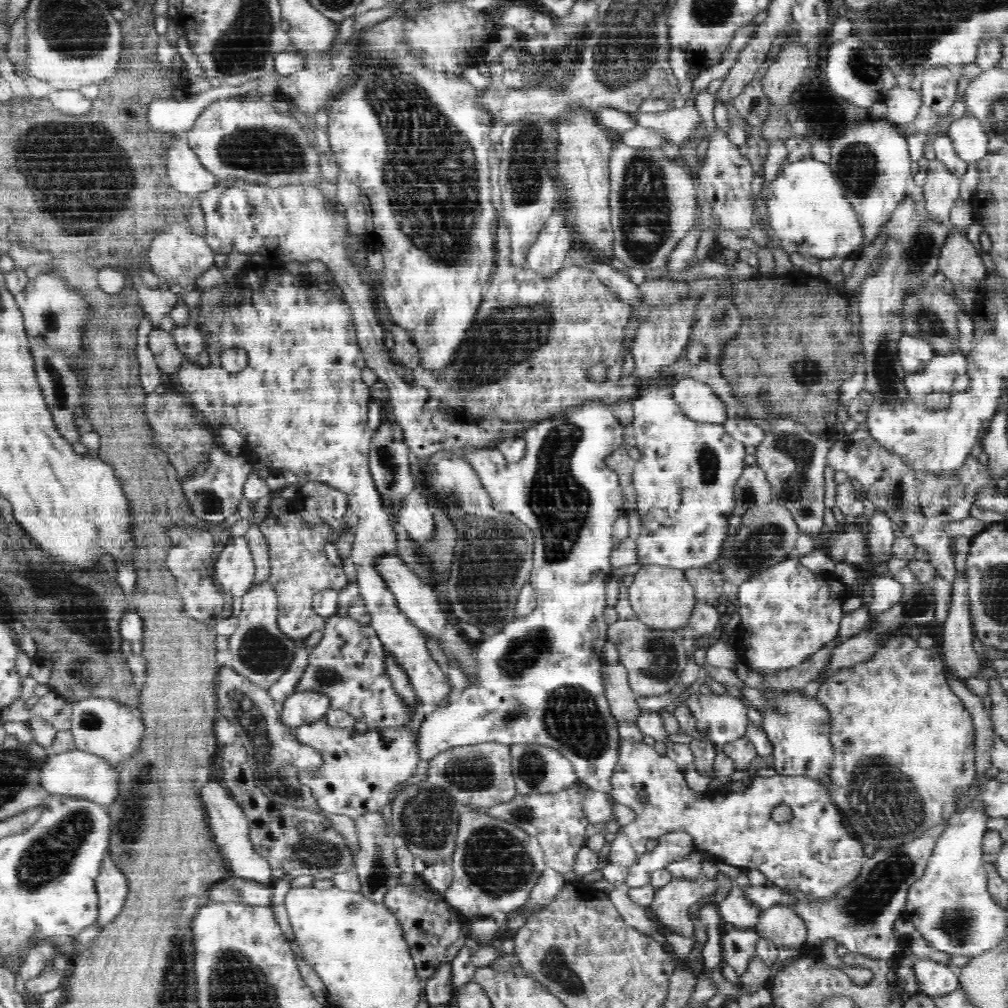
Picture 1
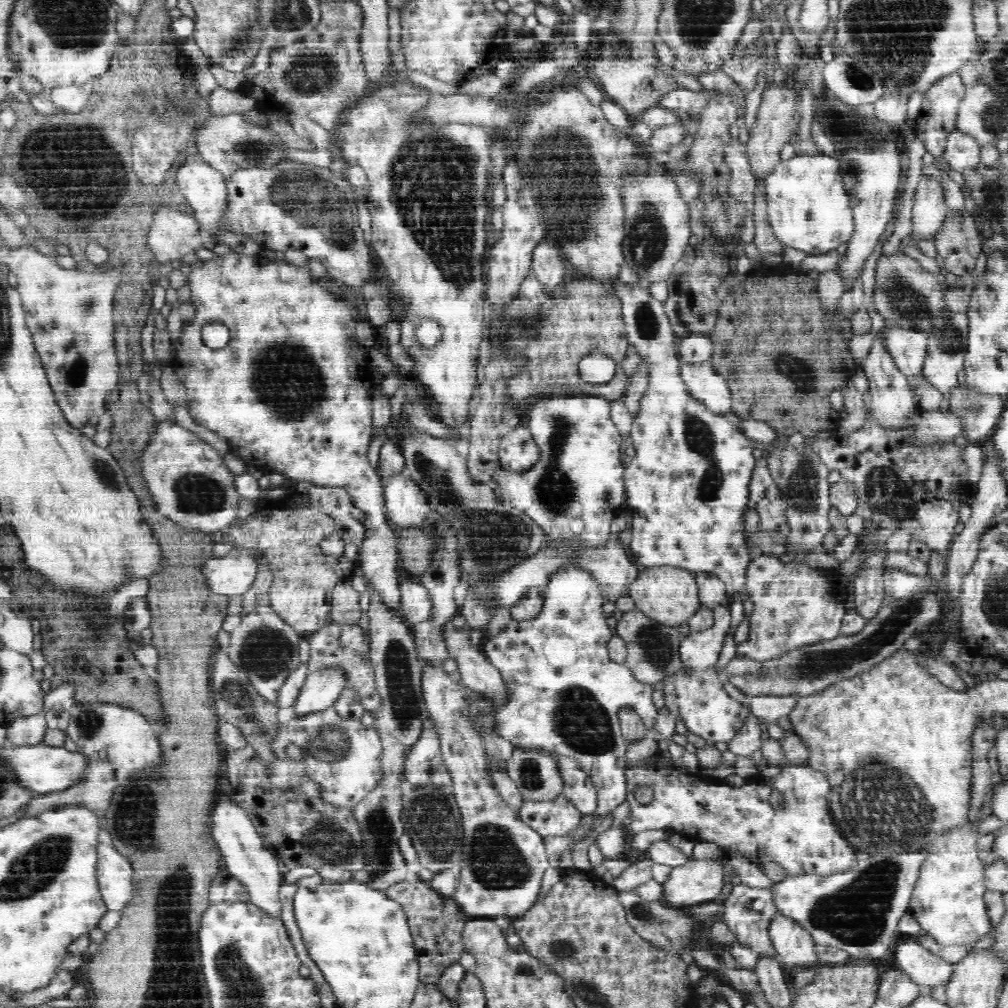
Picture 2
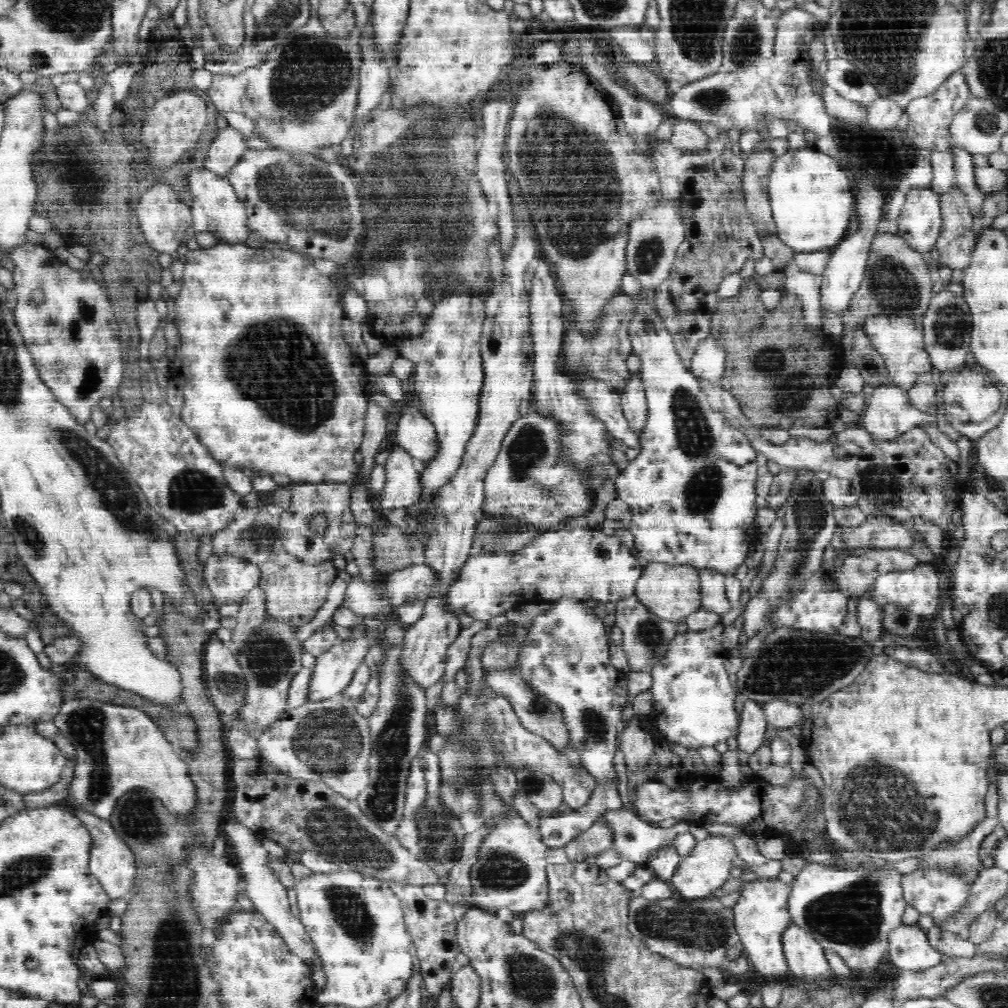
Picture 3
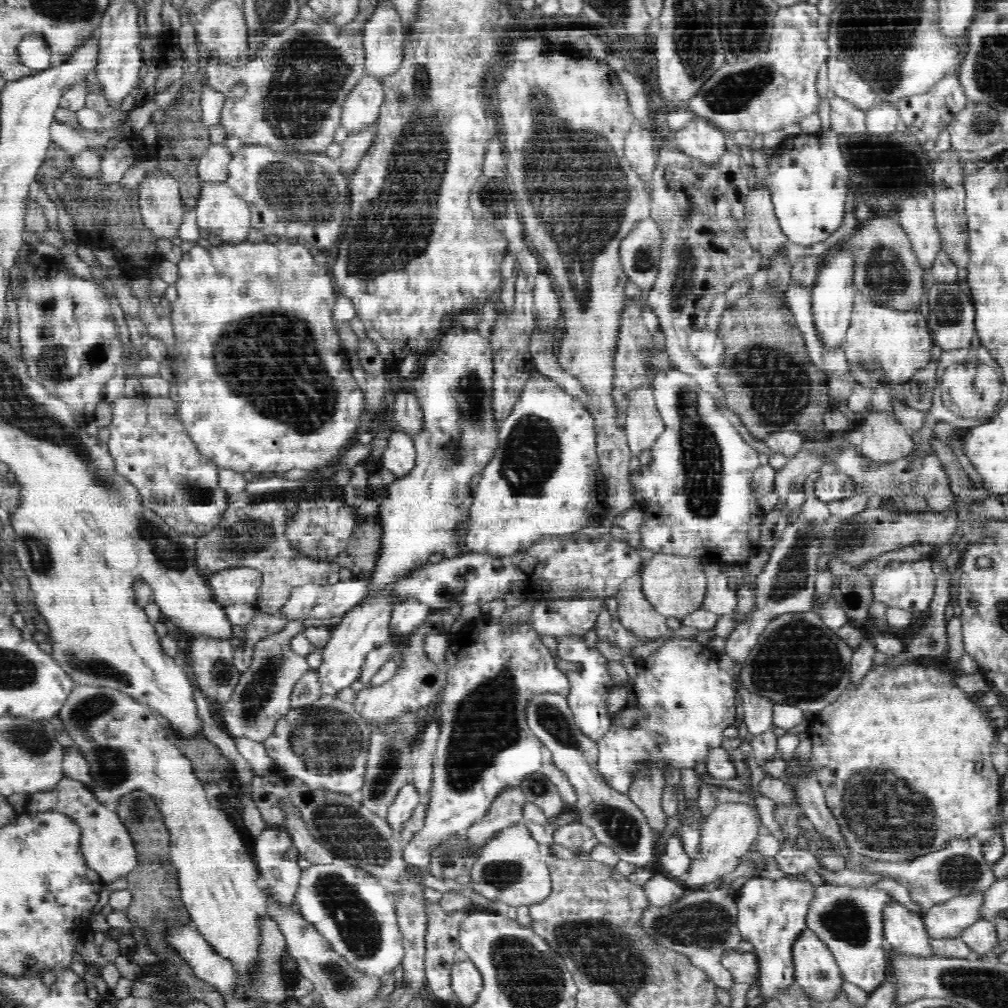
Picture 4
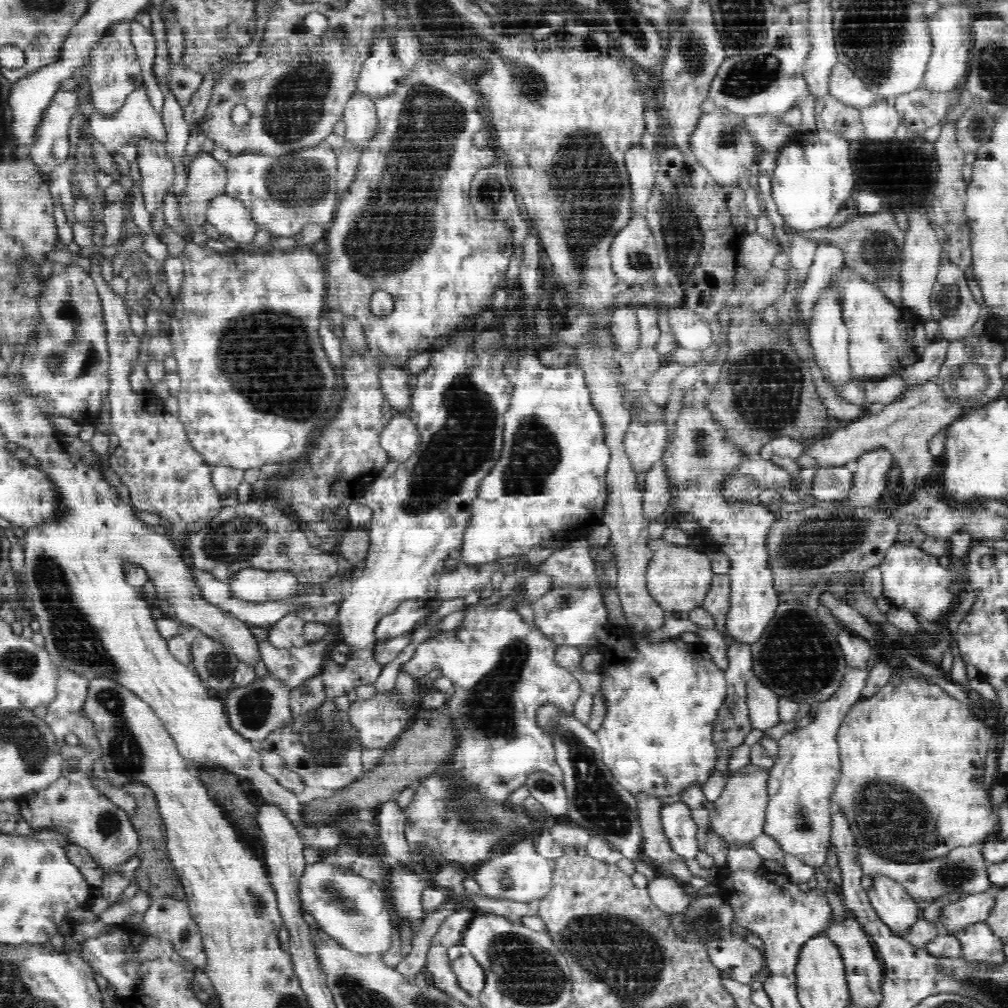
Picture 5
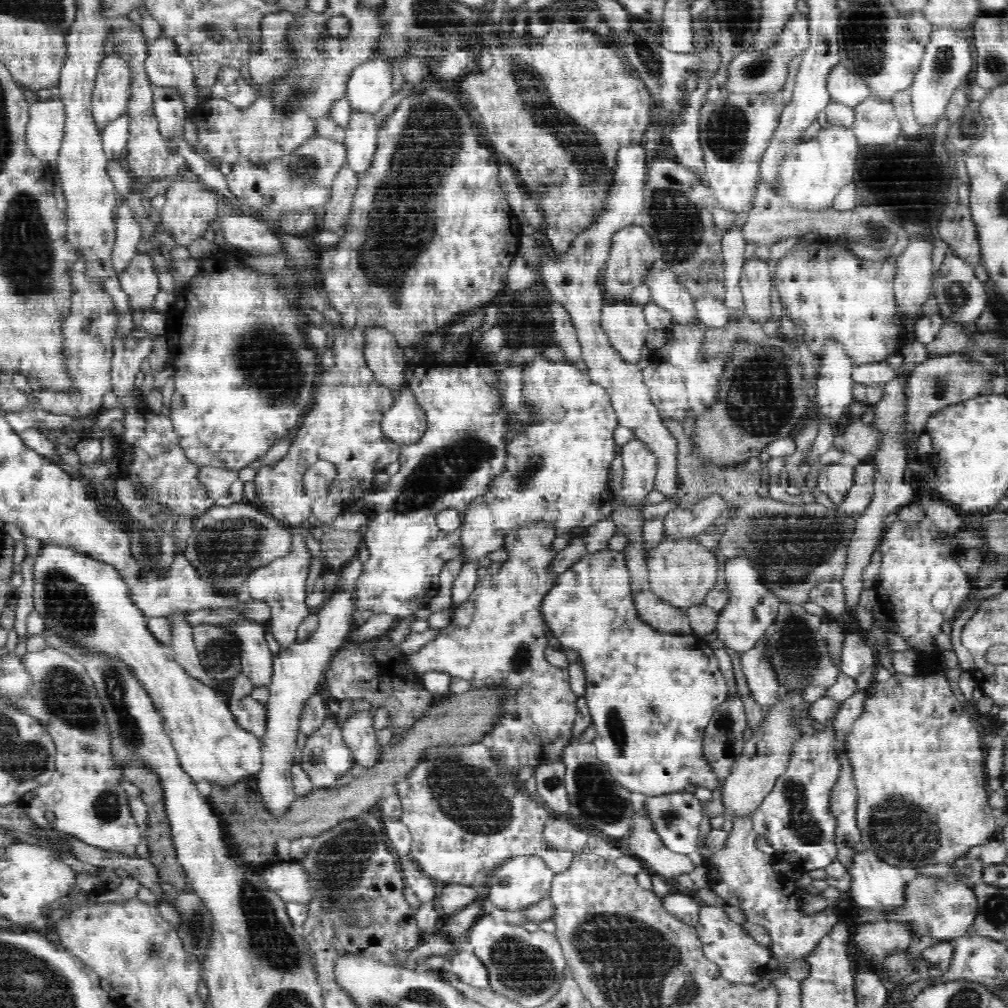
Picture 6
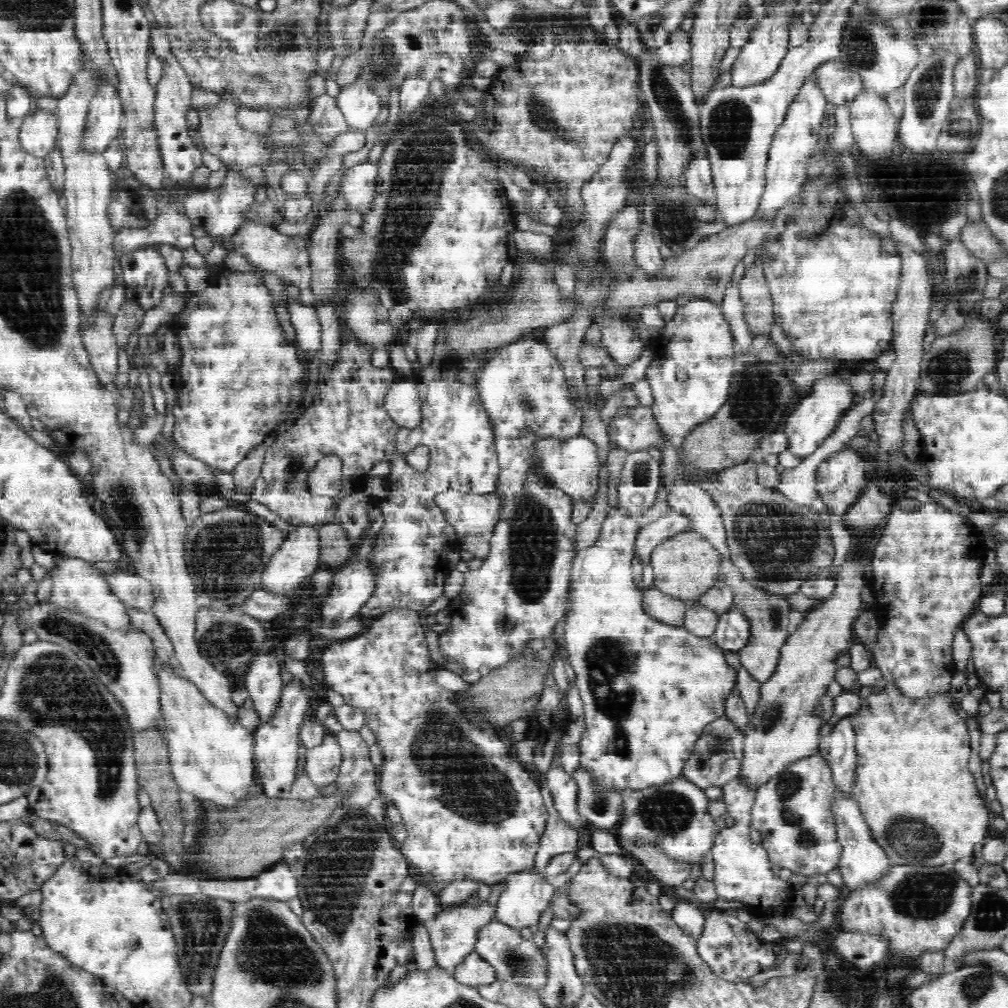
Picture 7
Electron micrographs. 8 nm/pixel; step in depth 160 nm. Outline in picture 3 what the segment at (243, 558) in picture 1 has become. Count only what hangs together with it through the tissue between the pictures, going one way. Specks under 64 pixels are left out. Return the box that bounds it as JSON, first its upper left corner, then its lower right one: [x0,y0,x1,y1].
[202,557,260,604]

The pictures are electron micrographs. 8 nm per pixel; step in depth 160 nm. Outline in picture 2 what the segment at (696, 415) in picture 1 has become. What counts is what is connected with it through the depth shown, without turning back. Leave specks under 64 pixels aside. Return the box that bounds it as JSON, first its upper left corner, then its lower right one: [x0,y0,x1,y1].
[681,359,730,412]

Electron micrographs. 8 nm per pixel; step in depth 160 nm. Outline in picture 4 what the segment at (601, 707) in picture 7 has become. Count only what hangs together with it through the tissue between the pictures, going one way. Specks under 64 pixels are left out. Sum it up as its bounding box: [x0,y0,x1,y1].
[530,597,736,792]

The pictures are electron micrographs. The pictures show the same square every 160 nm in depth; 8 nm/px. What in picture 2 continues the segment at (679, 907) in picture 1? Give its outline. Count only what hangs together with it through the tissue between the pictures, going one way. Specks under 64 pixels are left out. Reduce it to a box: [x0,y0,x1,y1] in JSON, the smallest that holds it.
[663,857,725,906]

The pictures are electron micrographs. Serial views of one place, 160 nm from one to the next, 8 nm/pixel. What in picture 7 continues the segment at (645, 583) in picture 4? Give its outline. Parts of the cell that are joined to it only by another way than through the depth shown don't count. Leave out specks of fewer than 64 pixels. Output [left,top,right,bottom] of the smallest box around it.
[651,531,721,602]

